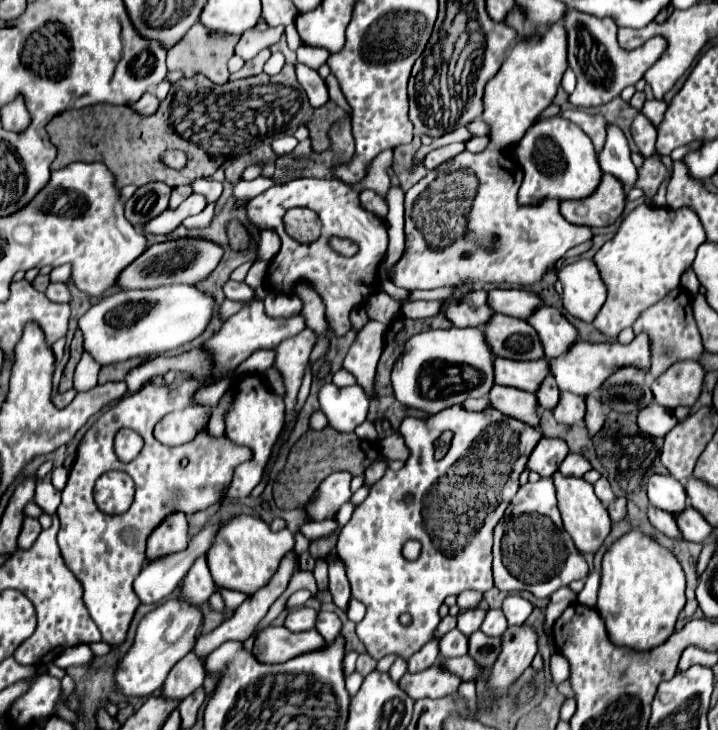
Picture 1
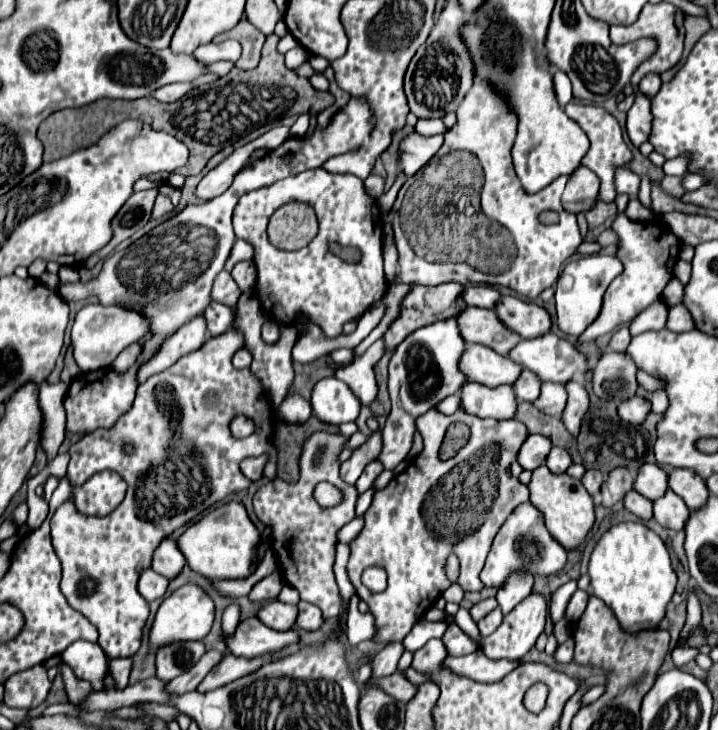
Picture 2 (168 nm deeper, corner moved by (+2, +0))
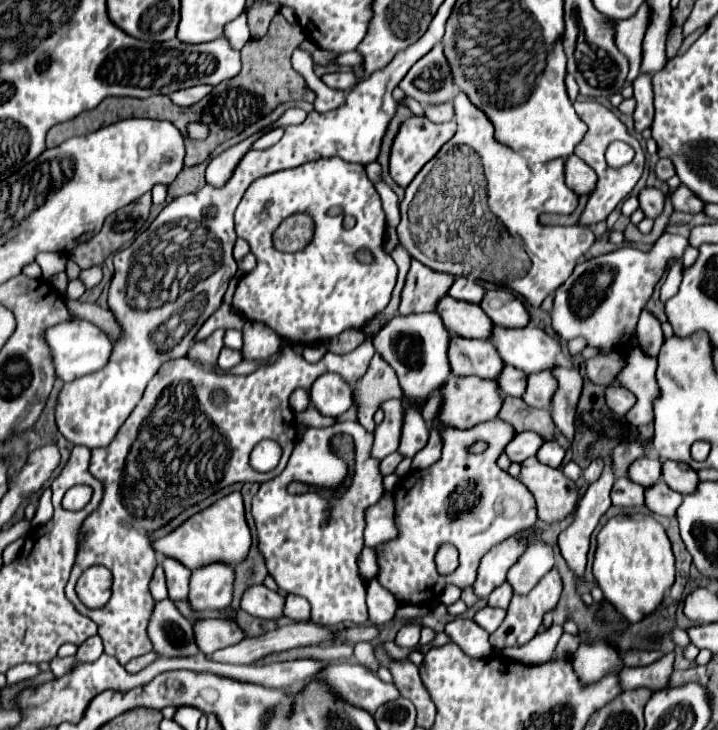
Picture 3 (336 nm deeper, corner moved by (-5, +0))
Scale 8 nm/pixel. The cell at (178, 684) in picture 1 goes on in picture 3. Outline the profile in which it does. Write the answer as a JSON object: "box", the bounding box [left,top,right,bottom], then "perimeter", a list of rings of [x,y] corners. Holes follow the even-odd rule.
{"box":[149,598,199,658],"perimeter":[[[169,598],[155,604],[149,622],[149,638],[153,642],[153,650],[165,658],[199,654],[193,622],[183,618]]]}

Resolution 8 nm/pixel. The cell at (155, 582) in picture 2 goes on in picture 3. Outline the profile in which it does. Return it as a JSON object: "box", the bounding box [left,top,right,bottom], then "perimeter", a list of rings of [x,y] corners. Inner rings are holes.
{"box":[149,566,167,602],"perimeter":[[[157,566],[155,568],[155,574],[151,578],[151,584],[149,584],[149,590],[153,594],[153,598],[159,602],[159,600],[165,600],[167,598],[167,586],[165,586],[165,574],[163,574],[163,568]]]}

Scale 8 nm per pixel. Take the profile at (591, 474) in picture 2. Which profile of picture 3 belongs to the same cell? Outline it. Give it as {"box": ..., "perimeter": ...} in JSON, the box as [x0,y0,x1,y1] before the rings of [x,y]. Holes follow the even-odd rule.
{"box":[583,458,605,484],"perimeter":[[[597,458],[597,460],[593,460],[587,468],[585,468],[585,472],[583,472],[583,478],[585,478],[585,482],[587,484],[593,484],[599,476],[601,476],[601,472],[603,472],[603,466],[605,466],[605,462],[601,460],[601,458]]]}

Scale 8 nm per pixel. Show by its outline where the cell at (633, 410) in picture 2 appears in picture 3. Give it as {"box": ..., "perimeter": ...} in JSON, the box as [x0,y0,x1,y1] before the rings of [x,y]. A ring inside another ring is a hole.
{"box":[605,386,637,416],"perimeter":[[[613,386],[613,388],[605,390],[605,398],[607,398],[607,406],[619,416],[625,416],[637,402],[635,396],[623,386]]]}

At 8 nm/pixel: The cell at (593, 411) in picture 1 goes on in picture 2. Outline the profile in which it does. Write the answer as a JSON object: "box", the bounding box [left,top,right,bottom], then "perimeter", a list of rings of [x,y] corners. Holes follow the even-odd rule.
{"box":[562,380,588,436],"perimeter":[[[570,380],[564,386],[566,386],[566,392],[568,392],[568,402],[566,402],[566,408],[562,412],[562,422],[564,422],[566,430],[572,436],[578,436],[582,418],[584,418],[584,414],[588,410],[588,392],[576,380]]]}

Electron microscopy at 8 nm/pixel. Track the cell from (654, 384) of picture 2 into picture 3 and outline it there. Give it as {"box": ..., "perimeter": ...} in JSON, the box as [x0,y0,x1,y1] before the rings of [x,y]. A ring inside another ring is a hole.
{"box":[637,312,665,356],"perimeter":[[[643,312],[637,322],[637,340],[648,356],[658,356],[665,340],[659,320],[651,312]]]}

